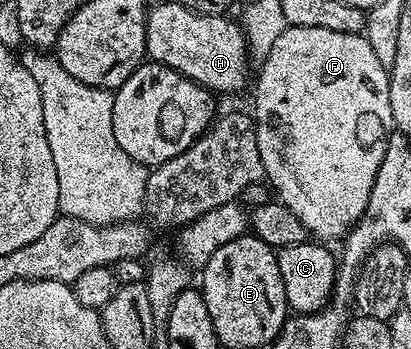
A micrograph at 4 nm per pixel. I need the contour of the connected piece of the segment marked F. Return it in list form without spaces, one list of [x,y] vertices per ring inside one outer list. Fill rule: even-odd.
[[[289,26],[285,32],[278,34],[278,39],[274,41],[274,46],[270,46],[270,54],[266,54],[266,58],[259,65],[260,73],[255,73],[254,84],[256,80],[256,112],[254,111],[254,123],[256,126],[256,137],[258,138],[258,154],[262,154],[262,166],[267,183],[272,183],[276,187],[279,203],[285,204],[290,210],[290,214],[295,214],[298,220],[306,226],[309,237],[315,238],[320,242],[332,242],[328,240],[339,241],[348,235],[348,231],[360,221],[360,215],[366,210],[366,202],[370,198],[370,190],[374,186],[374,178],[378,178],[378,166],[382,166],[382,158],[386,154],[386,146],[388,138],[394,131],[392,123],[392,111],[390,110],[390,86],[388,85],[389,69],[382,66],[382,62],[378,62],[378,58],[374,54],[374,50],[370,50],[370,42],[366,42],[363,35],[355,36],[354,34],[338,34],[338,30],[322,30],[321,28],[307,28],[306,26],[298,26],[297,28]]]

